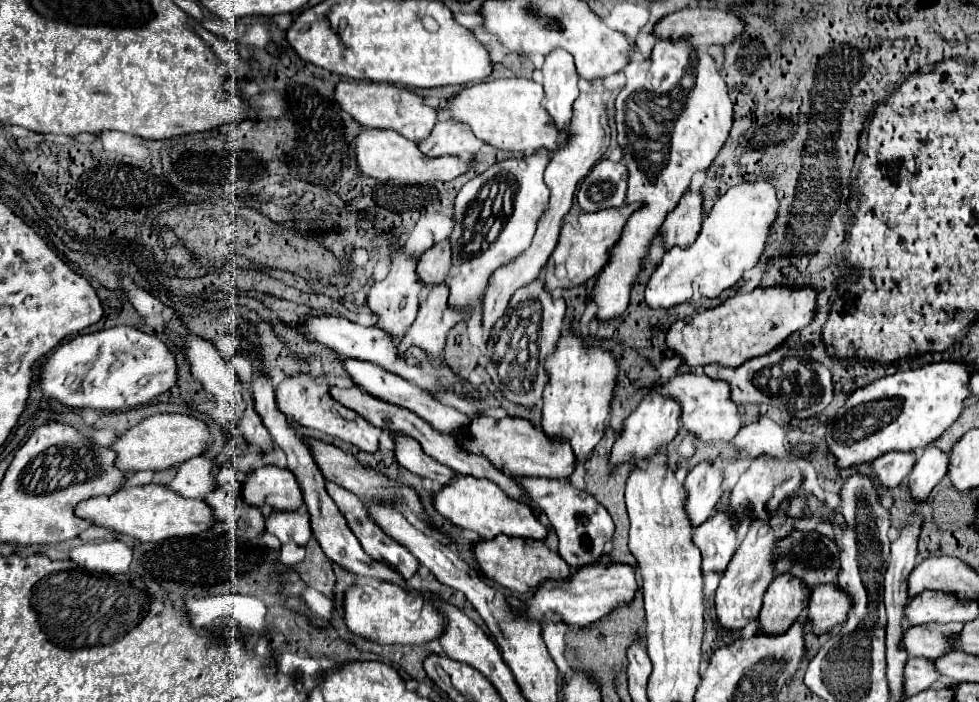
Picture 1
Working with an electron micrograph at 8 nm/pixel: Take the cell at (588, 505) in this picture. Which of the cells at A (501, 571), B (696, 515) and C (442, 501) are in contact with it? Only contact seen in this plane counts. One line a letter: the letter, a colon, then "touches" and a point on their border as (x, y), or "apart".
A: touches (564, 559)
B: apart
C: touches (548, 525)

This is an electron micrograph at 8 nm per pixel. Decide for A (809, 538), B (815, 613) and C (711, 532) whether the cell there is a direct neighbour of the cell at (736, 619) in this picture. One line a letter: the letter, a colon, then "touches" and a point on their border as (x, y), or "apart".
A: touches (775, 550)
B: apart
C: touches (731, 559)

